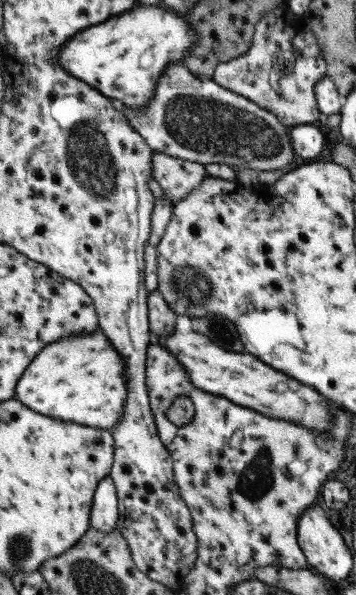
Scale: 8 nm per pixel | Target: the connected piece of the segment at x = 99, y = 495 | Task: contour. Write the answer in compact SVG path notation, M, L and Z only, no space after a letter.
M104 477L94 489L89 512L89 526L104 533L116 528L119 516L116 490L112 479Z

